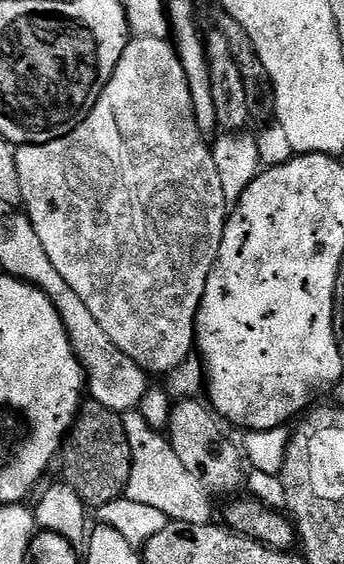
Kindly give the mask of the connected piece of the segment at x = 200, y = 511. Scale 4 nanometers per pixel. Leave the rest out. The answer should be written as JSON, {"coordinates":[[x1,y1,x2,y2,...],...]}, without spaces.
{"coordinates":[[138,410,125,412,122,418,131,450,130,480,124,496,134,504,161,510,169,521,189,522,191,525,213,523,213,497,196,481,190,470,182,466,167,437,150,427]]}

